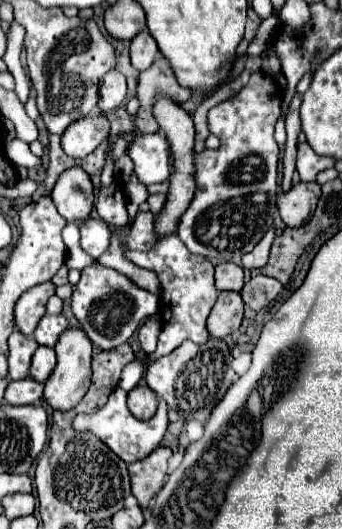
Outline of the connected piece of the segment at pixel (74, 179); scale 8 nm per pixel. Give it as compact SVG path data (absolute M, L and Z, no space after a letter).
M69 167L61 173L57 179L51 199L57 207L57 211L69 221L79 223L89 217L93 203L95 203L95 191L91 185L89 175L81 167Z

